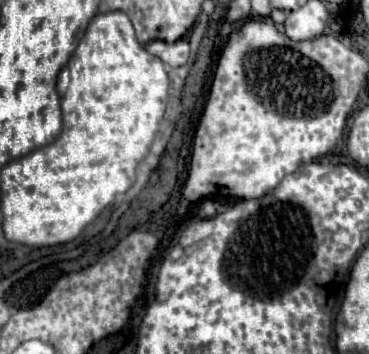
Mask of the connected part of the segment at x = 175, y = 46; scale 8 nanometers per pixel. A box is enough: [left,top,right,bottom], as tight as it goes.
[145,39,189,67]

